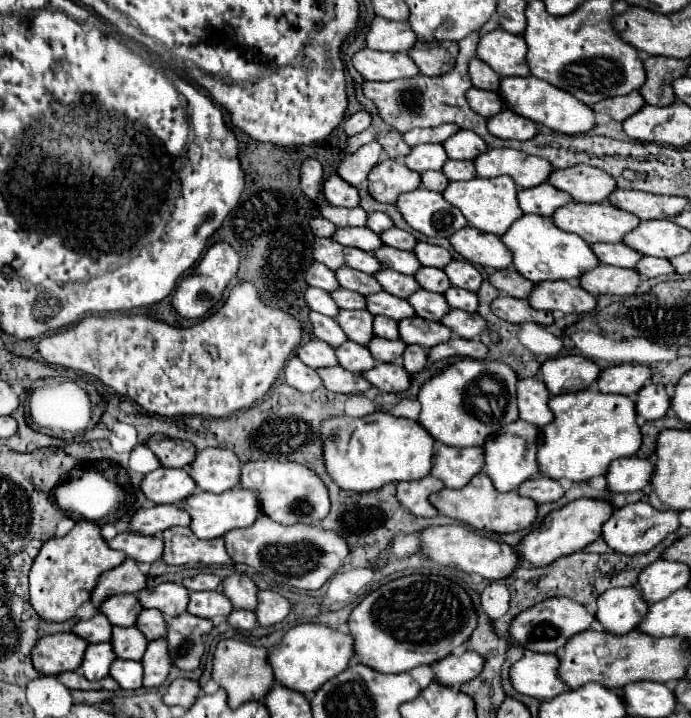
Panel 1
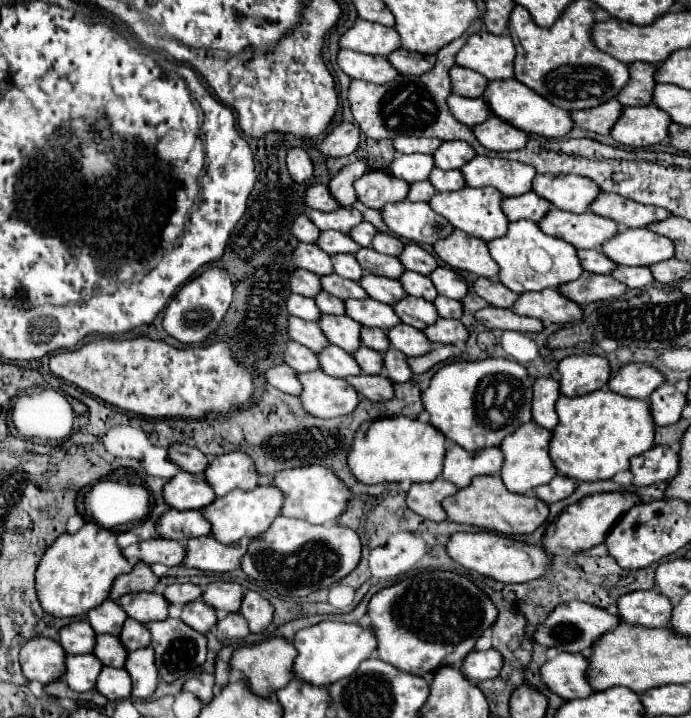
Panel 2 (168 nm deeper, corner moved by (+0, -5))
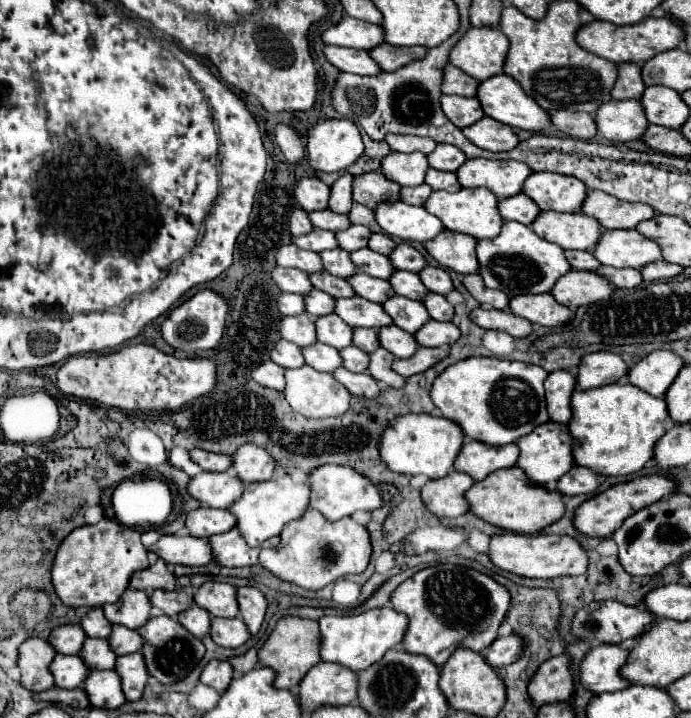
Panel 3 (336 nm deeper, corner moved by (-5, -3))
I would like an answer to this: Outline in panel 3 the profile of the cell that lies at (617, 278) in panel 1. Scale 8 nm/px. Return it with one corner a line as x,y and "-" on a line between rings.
571,269
555,283
551,293
561,305
581,307
581,305
591,305
595,301
609,299
613,293
613,285
605,277
593,271

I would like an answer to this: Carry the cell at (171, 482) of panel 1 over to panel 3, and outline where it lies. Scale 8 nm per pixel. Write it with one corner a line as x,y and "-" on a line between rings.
201,471
187,483
187,493
199,503
213,509
229,509
229,505
243,493
243,483
229,471
207,473

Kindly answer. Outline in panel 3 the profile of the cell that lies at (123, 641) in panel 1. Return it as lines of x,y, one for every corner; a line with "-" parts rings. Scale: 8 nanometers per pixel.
87,639
81,653
89,669
115,669
117,655
107,639

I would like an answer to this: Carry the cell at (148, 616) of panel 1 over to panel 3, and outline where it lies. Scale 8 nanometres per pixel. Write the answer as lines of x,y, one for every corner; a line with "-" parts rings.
113,625
109,643
113,645
113,651
117,655
129,655
129,653
139,651
145,641
141,641
141,635
135,629
129,629
125,625

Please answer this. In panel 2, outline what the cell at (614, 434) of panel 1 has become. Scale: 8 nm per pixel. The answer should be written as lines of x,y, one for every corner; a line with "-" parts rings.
598,389
580,397
564,397
556,401
556,413
560,417
554,437
550,441
550,457
560,475
566,475
576,481
600,481
612,479
616,473
630,469
630,459
648,451
654,445
656,423
650,415
650,405
640,399
622,397
610,389

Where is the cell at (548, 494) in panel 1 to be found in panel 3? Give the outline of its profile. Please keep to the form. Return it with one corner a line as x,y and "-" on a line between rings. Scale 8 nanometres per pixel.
575,465
555,483
555,489
561,495
589,495
595,493
597,485
597,473

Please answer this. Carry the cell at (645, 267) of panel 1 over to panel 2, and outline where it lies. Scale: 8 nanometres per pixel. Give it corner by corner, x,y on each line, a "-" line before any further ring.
616,267
610,275
630,289
640,289
654,281
648,267

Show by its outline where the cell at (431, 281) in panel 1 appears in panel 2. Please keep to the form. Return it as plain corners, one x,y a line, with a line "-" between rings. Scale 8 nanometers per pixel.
404,271
398,281
402,283
404,291
412,297
422,297
422,299
434,301
436,295
438,295
436,287
430,283
430,279
426,275
418,275
414,271

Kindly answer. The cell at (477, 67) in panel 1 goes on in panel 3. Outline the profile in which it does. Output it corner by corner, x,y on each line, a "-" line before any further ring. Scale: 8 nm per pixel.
455,65
445,67
445,77
443,77
443,93
445,95
461,95
461,97
477,97
479,83
469,77
465,71
457,69

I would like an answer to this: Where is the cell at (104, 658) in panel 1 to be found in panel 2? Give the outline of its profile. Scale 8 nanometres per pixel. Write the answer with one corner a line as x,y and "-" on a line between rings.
66,655
66,673
64,681
72,691
92,691
96,685
96,677
102,669
102,663
92,655

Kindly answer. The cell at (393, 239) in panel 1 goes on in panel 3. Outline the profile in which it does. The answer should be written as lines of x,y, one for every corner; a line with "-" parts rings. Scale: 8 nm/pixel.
373,233
369,239
369,249
383,253
383,255
391,255
395,249
395,241
385,233

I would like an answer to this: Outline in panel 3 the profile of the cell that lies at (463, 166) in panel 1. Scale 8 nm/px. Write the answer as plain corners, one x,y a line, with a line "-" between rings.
429,169
427,171
427,177
425,177
425,183
431,185
433,191
459,191
461,185
459,185
459,179
457,179
457,173
451,173
451,171
437,171
437,169

